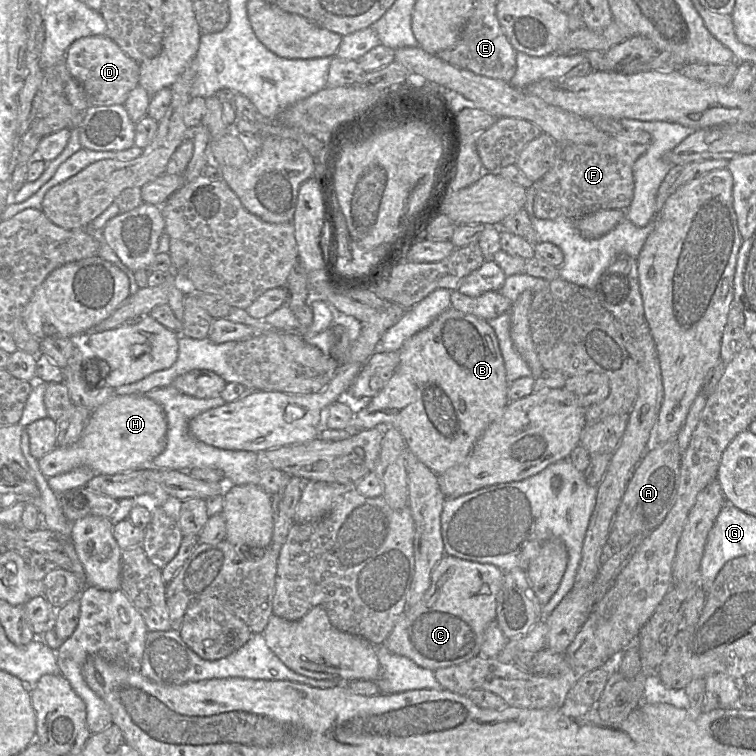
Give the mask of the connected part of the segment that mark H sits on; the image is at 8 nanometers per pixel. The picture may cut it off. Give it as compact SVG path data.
M113 394L91 413L79 440L71 446L56 446L39 460L39 468L46 478L78 467L88 467L96 475L120 474L149 467L166 445L166 415L157 402L143 394Z

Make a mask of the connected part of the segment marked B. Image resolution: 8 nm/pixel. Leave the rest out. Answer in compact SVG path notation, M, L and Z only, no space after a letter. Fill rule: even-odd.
M450 306L444 310L429 326L407 339L398 352L400 361L392 377L383 389L368 402L354 403L356 405L356 410L345 430L350 435L354 435L364 429L371 429L375 427L381 427L383 429L385 426L394 427L402 434L407 449L434 473L437 475L441 474L449 468L463 463L468 458L476 441L485 429L494 420L502 415L505 407L509 403L507 392L510 383L506 378L504 360L499 348L498 339L493 328L486 320L478 318L472 314L463 313Z

